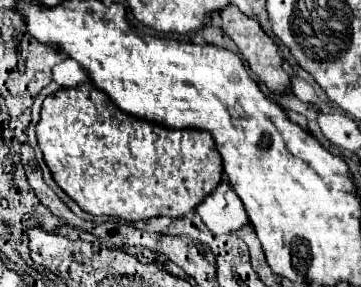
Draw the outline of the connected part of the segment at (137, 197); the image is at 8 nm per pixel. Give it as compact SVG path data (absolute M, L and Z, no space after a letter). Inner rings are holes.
M83 83L71 89L59 89L45 97L37 139L45 163L51 169L55 183L87 213L121 217L125 221L145 221L167 215L181 217L193 211L221 181L223 163L213 137L199 129L167 129L145 119L123 113L109 97L93 83Z

